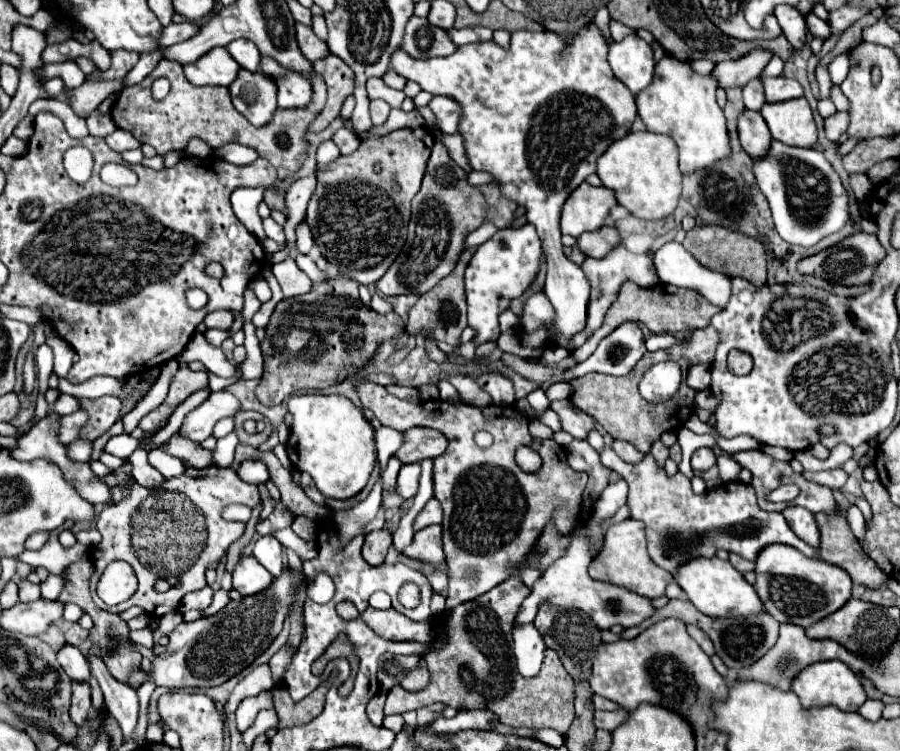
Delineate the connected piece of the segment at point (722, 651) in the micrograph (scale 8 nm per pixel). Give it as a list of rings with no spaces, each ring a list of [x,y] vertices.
[[[671,599],[663,609],[655,609],[655,613],[645,619],[643,623],[639,623],[637,627],[629,627],[621,633],[621,639],[633,639],[639,633],[643,633],[647,627],[651,627],[653,623],[667,619],[667,617],[675,617],[681,619],[683,623],[691,623],[697,625],[699,629],[703,629],[709,639],[715,645],[715,653],[721,657],[721,661],[731,669],[731,671],[739,671],[745,667],[751,667],[755,661],[759,661],[765,651],[769,651],[779,637],[779,623],[769,615],[769,613],[759,613],[759,615],[749,615],[749,617],[707,617],[701,611],[695,609],[695,605],[687,599]]]

